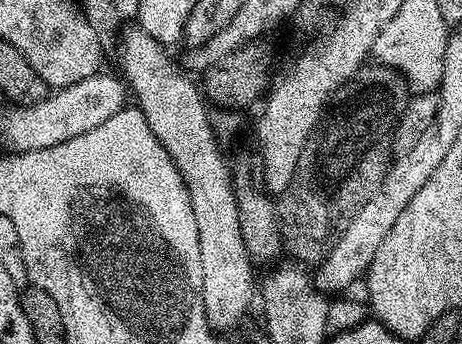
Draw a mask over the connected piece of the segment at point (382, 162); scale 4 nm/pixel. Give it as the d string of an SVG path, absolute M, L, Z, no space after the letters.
M367 63L327 101L321 119L304 143L304 151L300 151L292 183L276 201L282 247L298 260L295 262L306 267L321 265L356 211L368 203L392 161L393 128L407 100L407 86L395 69Z

